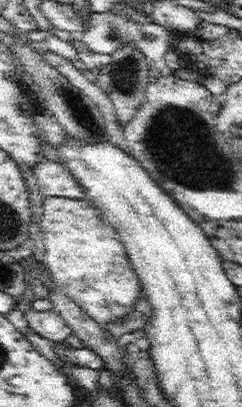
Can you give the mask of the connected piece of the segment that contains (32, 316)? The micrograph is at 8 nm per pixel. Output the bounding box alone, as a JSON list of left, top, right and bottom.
[24,309,73,344]

